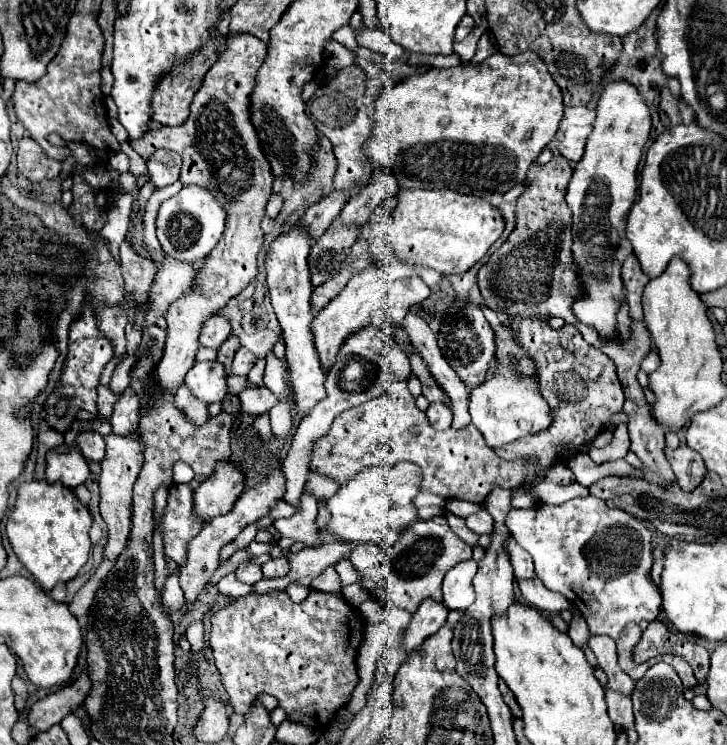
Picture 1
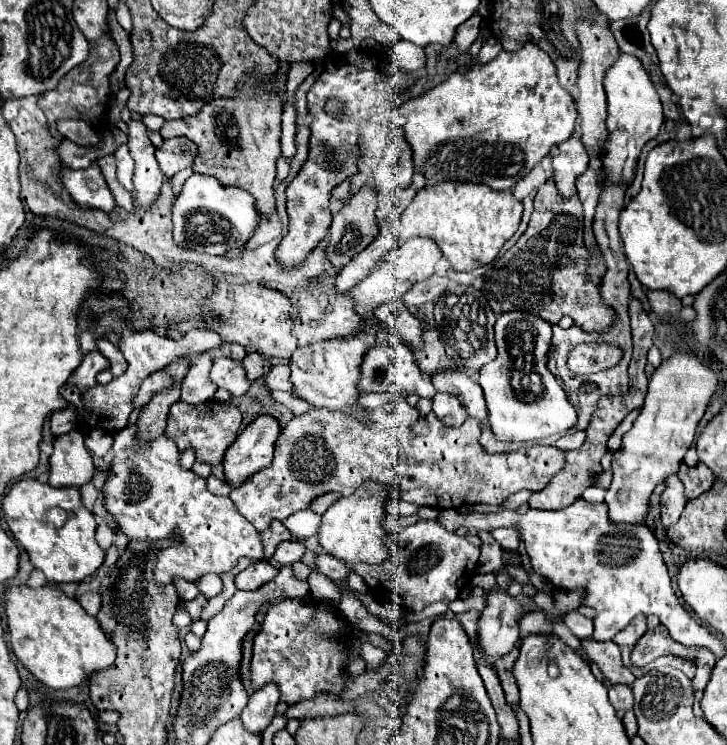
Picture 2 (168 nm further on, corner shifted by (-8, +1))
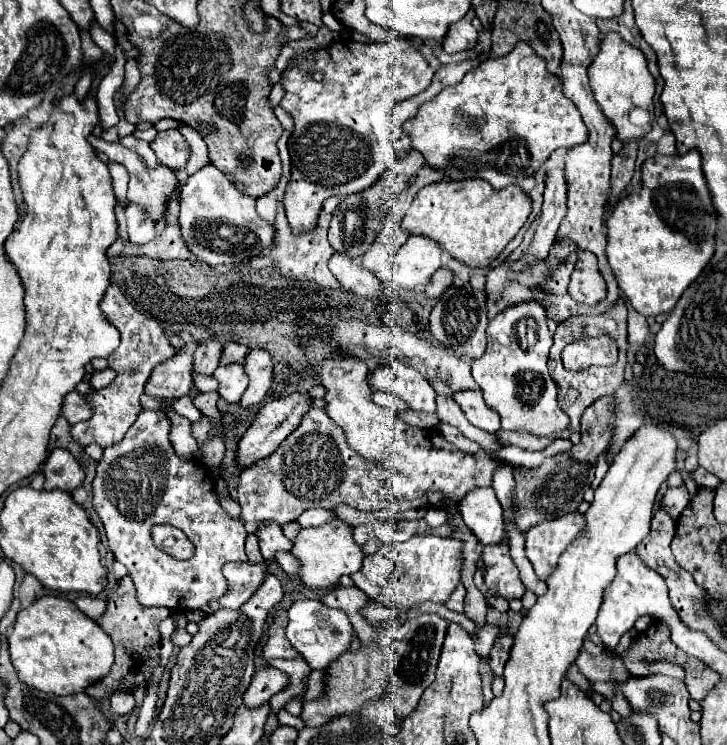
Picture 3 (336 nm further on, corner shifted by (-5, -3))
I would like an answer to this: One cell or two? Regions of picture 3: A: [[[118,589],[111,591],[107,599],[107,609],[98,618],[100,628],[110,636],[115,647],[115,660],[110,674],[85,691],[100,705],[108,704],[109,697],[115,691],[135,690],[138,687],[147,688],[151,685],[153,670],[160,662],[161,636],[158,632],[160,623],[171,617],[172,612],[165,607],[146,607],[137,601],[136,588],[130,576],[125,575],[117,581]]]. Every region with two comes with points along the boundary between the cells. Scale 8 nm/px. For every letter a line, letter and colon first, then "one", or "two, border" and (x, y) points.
A: one

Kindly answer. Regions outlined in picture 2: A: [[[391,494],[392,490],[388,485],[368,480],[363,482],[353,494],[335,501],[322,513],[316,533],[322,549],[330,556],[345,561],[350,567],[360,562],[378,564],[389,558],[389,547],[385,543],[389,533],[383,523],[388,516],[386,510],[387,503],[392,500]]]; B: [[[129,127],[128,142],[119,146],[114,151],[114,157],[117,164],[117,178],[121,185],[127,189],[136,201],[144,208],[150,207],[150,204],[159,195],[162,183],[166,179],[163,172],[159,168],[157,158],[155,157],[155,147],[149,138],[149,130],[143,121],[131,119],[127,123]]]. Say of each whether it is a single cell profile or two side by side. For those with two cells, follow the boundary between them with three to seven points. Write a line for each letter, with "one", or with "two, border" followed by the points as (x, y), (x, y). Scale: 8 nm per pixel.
A: one
B: two, border (126, 143), (134, 163), (132, 177), (133, 194)

